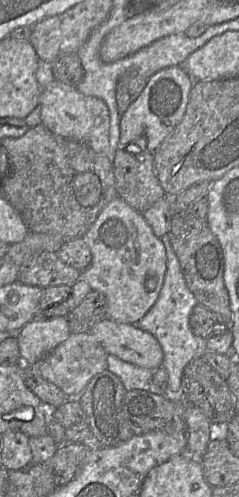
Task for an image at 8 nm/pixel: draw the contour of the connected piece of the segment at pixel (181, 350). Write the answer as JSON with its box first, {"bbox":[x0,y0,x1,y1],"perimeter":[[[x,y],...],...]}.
{"bbox":[136,235,202,397],"perimeter":[[[169,235],[161,238],[167,257],[167,269],[159,297],[152,308],[136,324],[137,328],[151,333],[161,345],[163,361],[161,367],[168,374],[167,392],[173,397],[179,396],[184,368],[196,357],[200,356],[202,340],[197,338],[190,327],[189,318],[198,301],[187,287],[180,262],[172,249]]]}

